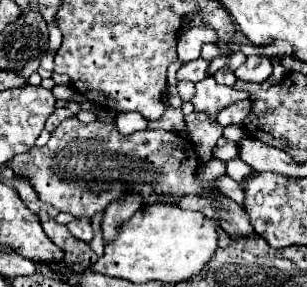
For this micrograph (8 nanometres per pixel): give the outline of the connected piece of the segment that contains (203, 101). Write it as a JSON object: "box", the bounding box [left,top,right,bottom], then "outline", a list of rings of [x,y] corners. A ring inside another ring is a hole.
{"box":[191,77,247,117],"outline":[[[207,77],[195,83],[195,97],[191,99],[191,103],[197,111],[205,111],[211,113],[211,117],[217,117],[219,109],[239,99],[247,99],[247,93],[227,85],[219,85],[213,77]]]}

